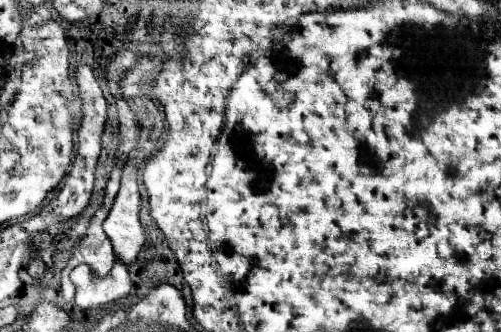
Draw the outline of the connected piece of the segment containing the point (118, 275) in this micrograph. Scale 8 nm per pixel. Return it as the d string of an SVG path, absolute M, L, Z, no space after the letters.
M119 260L113 264L111 272L103 278L95 278L87 264L79 264L71 272L71 282L77 288L75 304L81 310L99 310L107 304L119 302L129 296L133 286L125 262Z

